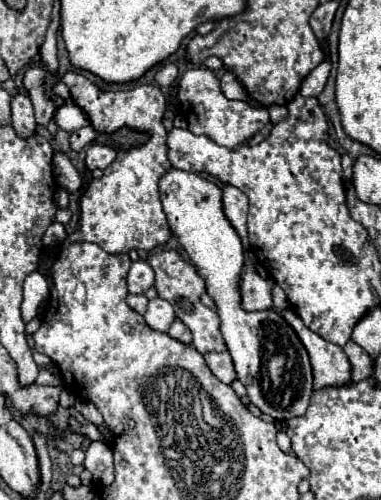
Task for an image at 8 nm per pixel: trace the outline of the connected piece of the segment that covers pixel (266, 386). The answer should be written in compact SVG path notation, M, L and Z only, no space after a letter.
M171 168L159 180L161 204L171 232L177 236L193 266L207 284L221 318L221 334L233 358L237 380L247 388L249 400L275 420L301 416L313 392L313 374L307 350L293 328L275 310L243 312L239 306L239 282L245 266L241 240L221 206L221 188L195 172Z

